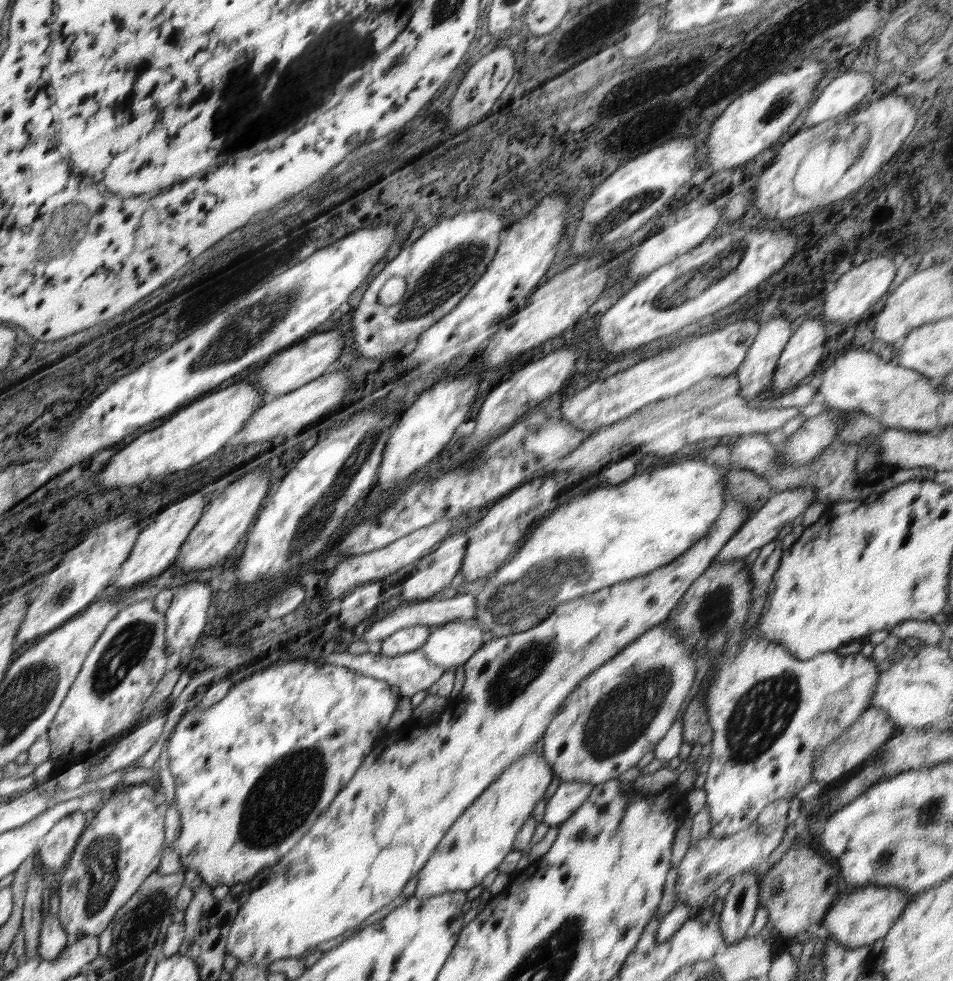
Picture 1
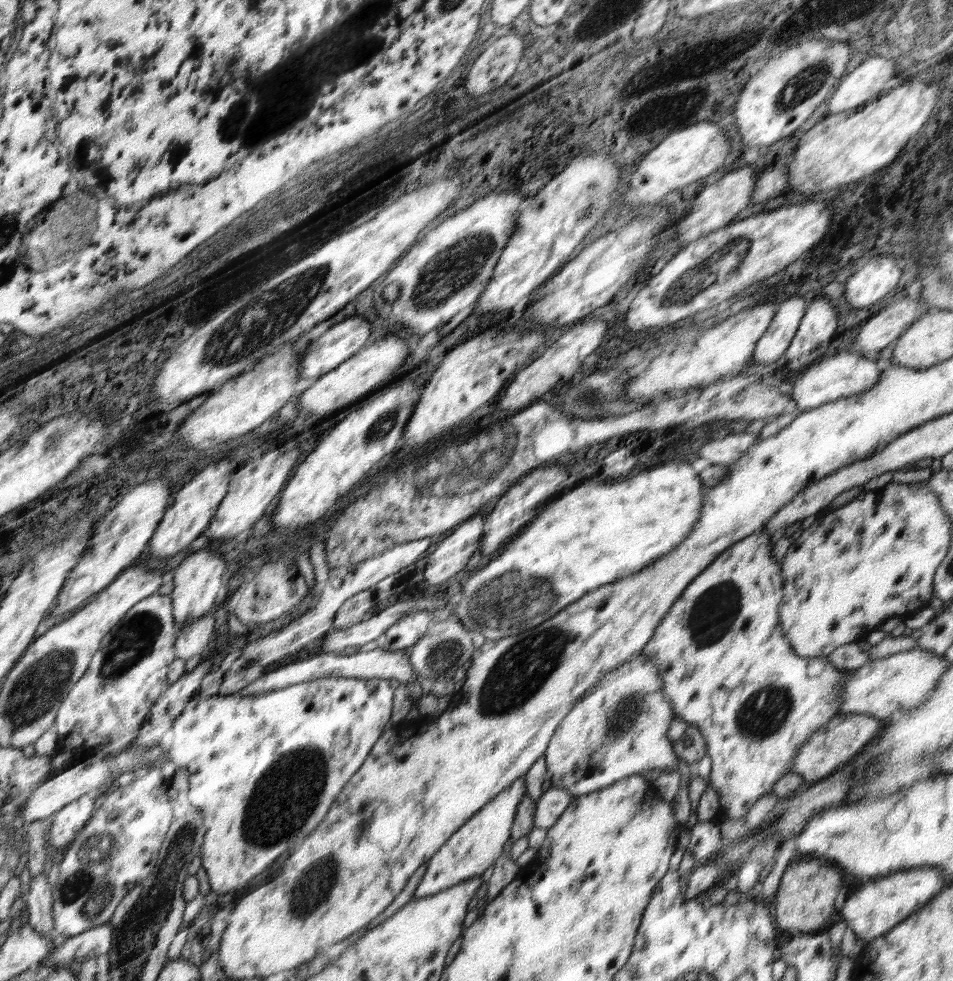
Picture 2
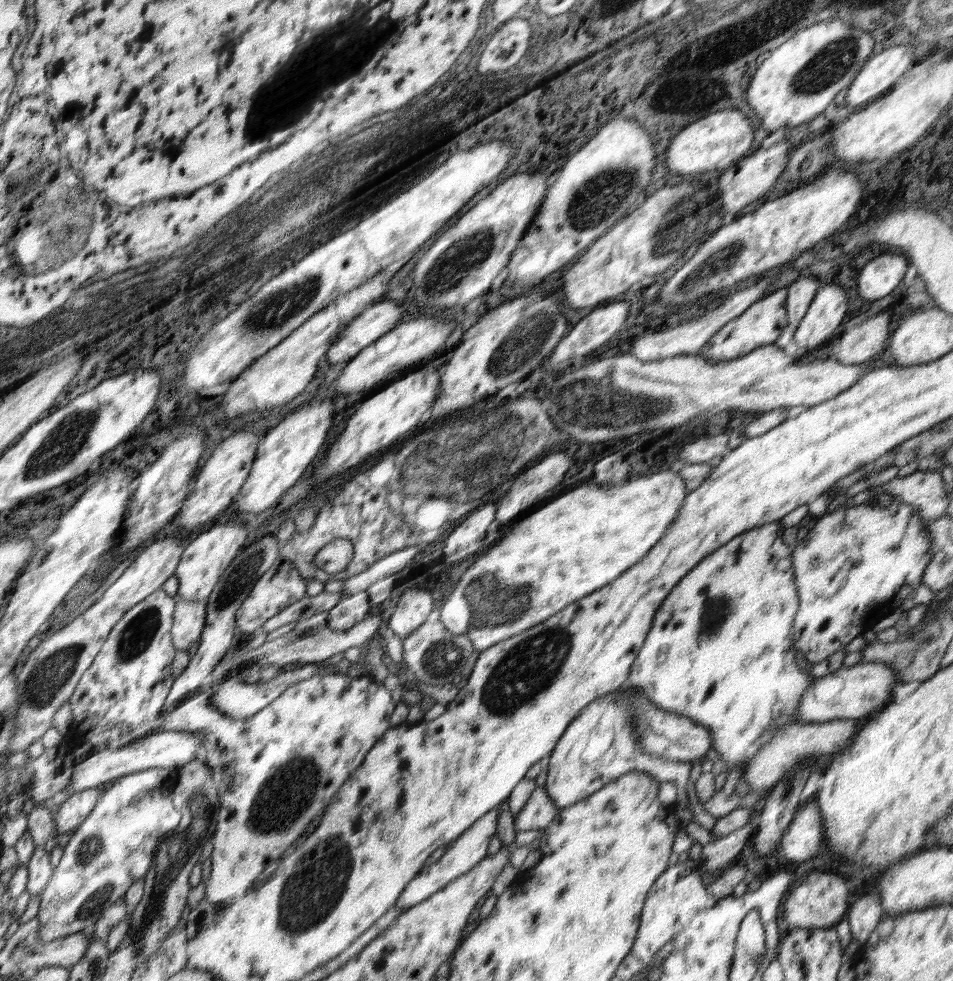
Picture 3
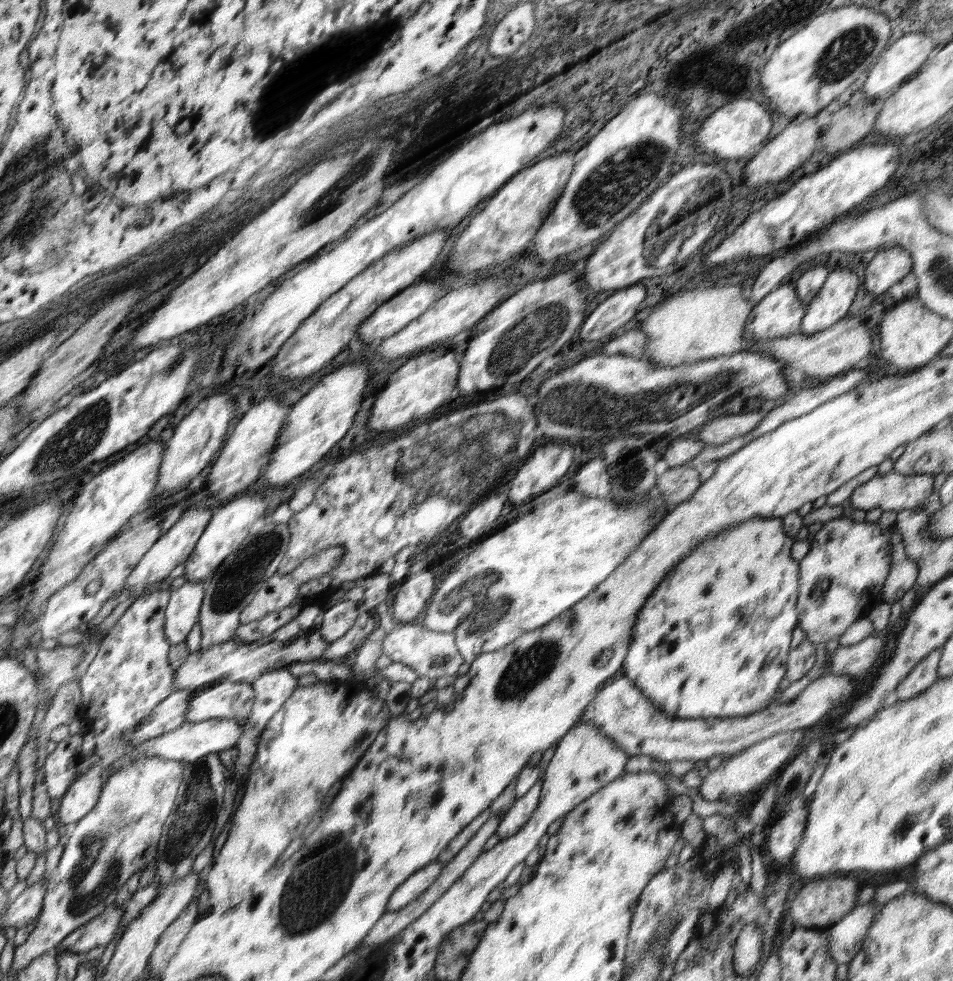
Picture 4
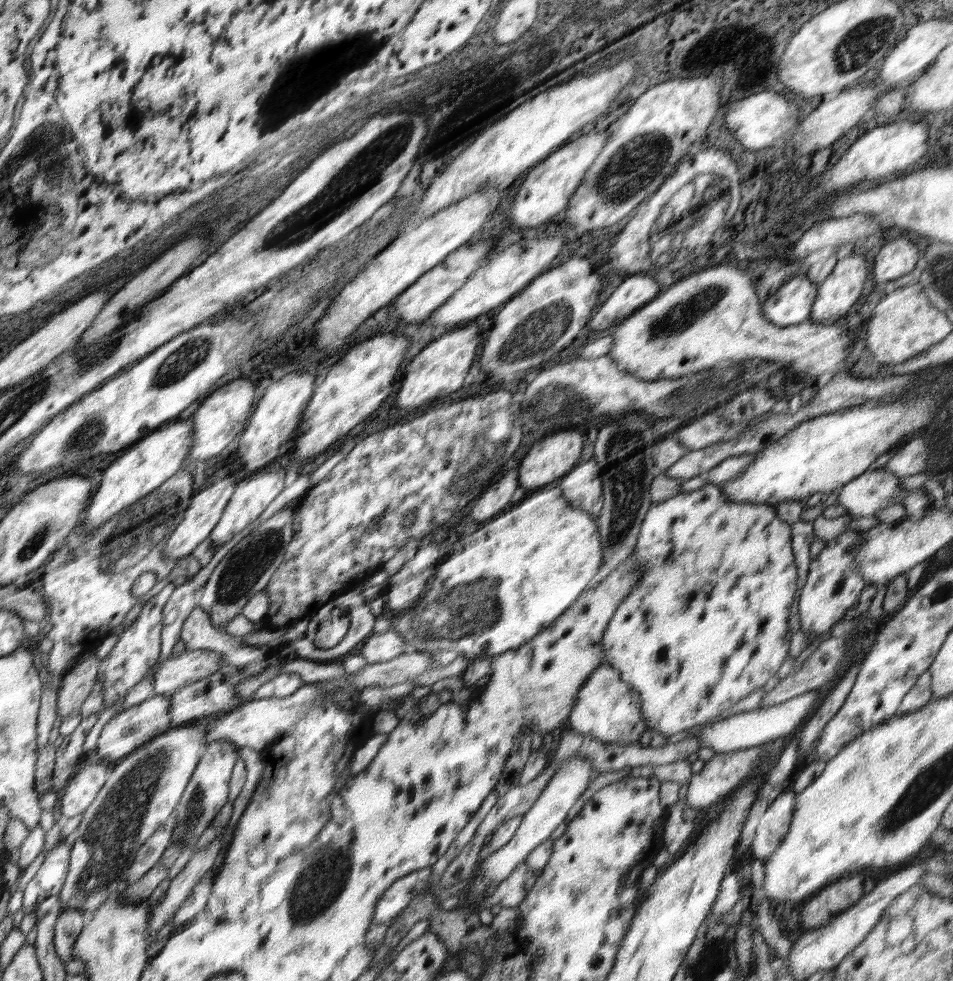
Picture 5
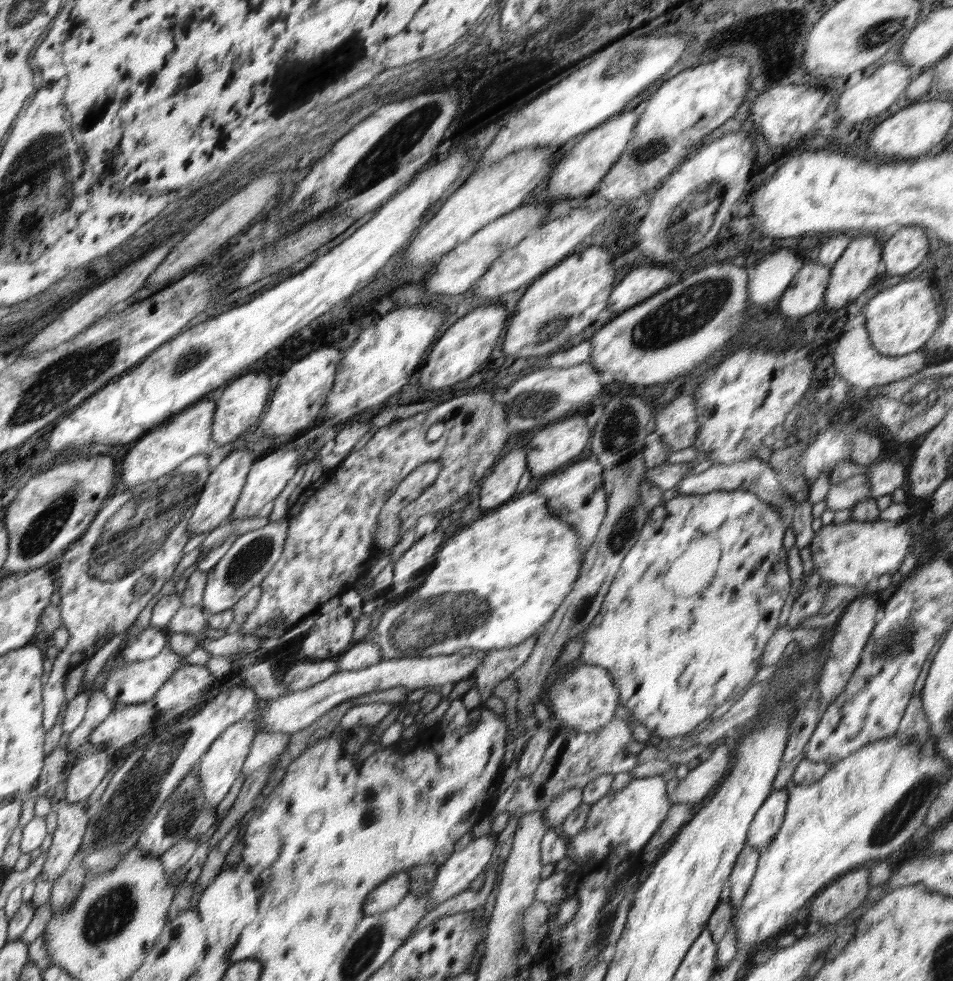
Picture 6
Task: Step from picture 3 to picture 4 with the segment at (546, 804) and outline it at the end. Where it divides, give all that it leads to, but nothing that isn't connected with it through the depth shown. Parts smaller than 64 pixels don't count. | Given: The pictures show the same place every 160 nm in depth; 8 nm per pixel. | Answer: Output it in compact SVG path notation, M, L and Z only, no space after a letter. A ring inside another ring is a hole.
M543 778L538 779L536 784L524 796L518 798L512 808L509 808L509 811L503 816L495 832L500 841L516 834L516 831L528 822L538 806L542 783Z

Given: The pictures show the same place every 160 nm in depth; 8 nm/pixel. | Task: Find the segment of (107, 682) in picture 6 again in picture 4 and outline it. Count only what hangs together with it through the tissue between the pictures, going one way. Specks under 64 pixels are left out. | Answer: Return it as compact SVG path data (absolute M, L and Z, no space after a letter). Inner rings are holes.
M320 604L305 607L296 618L299 622L301 631L297 634L297 639L291 642L279 642L276 640L266 640L261 643L240 643L231 639L218 646L212 646L206 650L190 653L187 660L176 671L175 687L176 690L190 691L195 693L199 689L207 686L220 684L224 681L253 683L257 678L268 672L276 672L294 663L322 660L324 651L330 642L322 640L318 631L311 632L315 620L319 617L322 610Z

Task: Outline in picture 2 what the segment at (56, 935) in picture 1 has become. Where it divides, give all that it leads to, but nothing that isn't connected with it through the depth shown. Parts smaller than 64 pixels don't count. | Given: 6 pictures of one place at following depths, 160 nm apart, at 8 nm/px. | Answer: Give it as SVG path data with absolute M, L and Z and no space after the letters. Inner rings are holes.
M43 872L32 878L30 893L28 893L29 925L48 939L55 938L53 919L53 887L48 883L48 877Z

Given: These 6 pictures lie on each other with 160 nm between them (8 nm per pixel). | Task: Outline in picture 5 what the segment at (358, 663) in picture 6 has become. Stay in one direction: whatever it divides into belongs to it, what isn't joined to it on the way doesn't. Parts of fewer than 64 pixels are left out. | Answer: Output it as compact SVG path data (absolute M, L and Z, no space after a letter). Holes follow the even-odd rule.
M391 627L384 634L371 634L360 650L360 658L364 658L366 664L375 664L390 661L402 655L404 651L405 645L400 634Z

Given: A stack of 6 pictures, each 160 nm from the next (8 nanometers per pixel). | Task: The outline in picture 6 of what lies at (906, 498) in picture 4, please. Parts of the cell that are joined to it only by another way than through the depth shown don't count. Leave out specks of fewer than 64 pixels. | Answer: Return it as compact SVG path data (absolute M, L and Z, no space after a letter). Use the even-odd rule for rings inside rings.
M858 474L837 482L836 485L831 484L825 497L827 508L833 511L850 509L869 498L870 489L868 474Z

